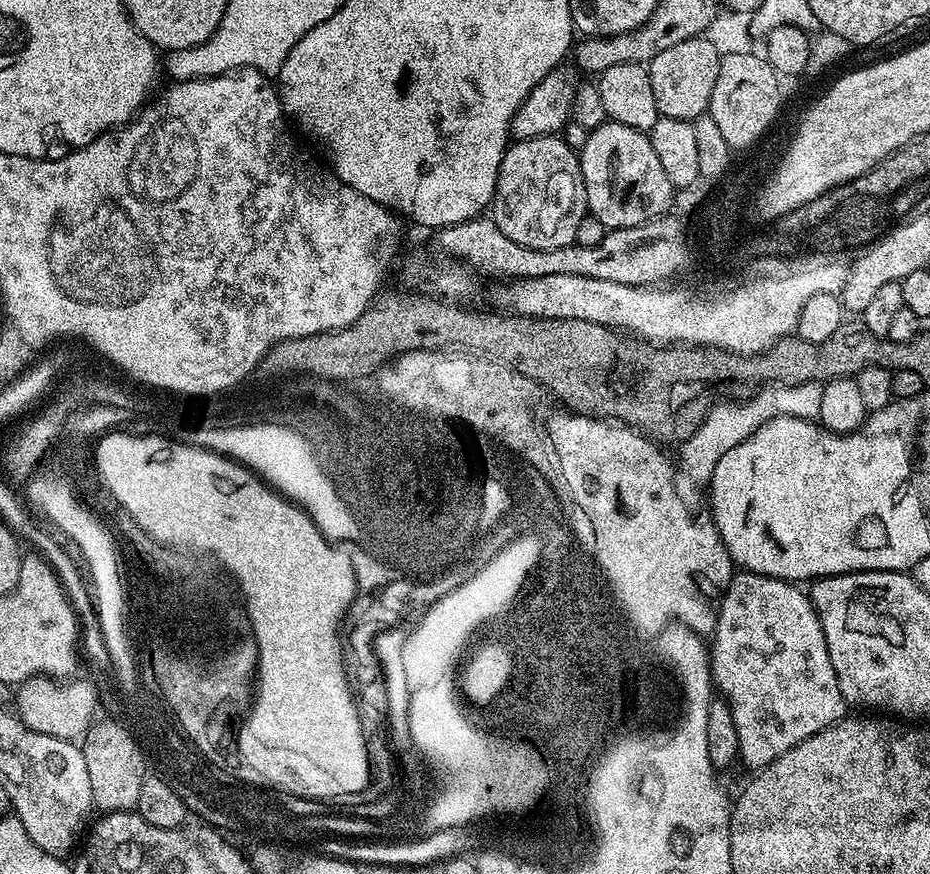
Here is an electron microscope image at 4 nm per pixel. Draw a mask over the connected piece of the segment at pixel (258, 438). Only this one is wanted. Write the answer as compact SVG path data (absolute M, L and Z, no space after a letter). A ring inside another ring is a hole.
M227 425L219 426L215 431L208 428L202 436L196 434L194 446L205 447L209 451L218 452L237 463L247 465L279 494L301 506L315 522L319 532L328 540L333 542L357 541L358 536L354 533L352 518L348 516L342 502L334 496L330 482L324 478L324 474L320 474L318 466L314 464L310 448L296 434L290 434L280 428L234 430Z

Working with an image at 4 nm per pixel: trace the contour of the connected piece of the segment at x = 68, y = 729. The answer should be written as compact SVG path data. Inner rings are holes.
M33 678L24 681L14 692L15 715L35 732L71 741L83 737L96 716L96 688L88 680L76 679L64 678L57 682L52 678Z

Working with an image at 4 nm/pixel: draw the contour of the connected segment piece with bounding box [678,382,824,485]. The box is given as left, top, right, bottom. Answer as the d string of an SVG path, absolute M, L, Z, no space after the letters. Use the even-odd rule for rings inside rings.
M806 382L798 386L786 386L785 384L770 384L756 391L755 394L748 397L747 400L739 402L718 402L704 416L704 421L696 424L694 434L690 434L690 438L683 441L679 445L680 464L678 460L678 468L685 472L690 479L696 484L707 485L714 474L714 466L718 466L718 458L722 458L722 454L726 454L726 450L734 450L734 446L738 446L738 442L742 442L750 434L754 434L754 430L758 430L758 426L762 426L768 420L773 420L776 416L802 416L805 418L816 418L820 415L820 407L822 406L822 390L824 384L815 384L814 382Z

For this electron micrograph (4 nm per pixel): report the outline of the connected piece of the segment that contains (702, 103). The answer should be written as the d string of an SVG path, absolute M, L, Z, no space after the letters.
M703 35L690 38L686 42L678 42L678 46L669 46L662 54L654 54L646 67L650 74L650 87L654 90L654 102L661 116L678 118L679 120L696 120L707 113L710 106L710 94L714 94L714 81L718 78L718 66L721 54L714 48L713 43Z

